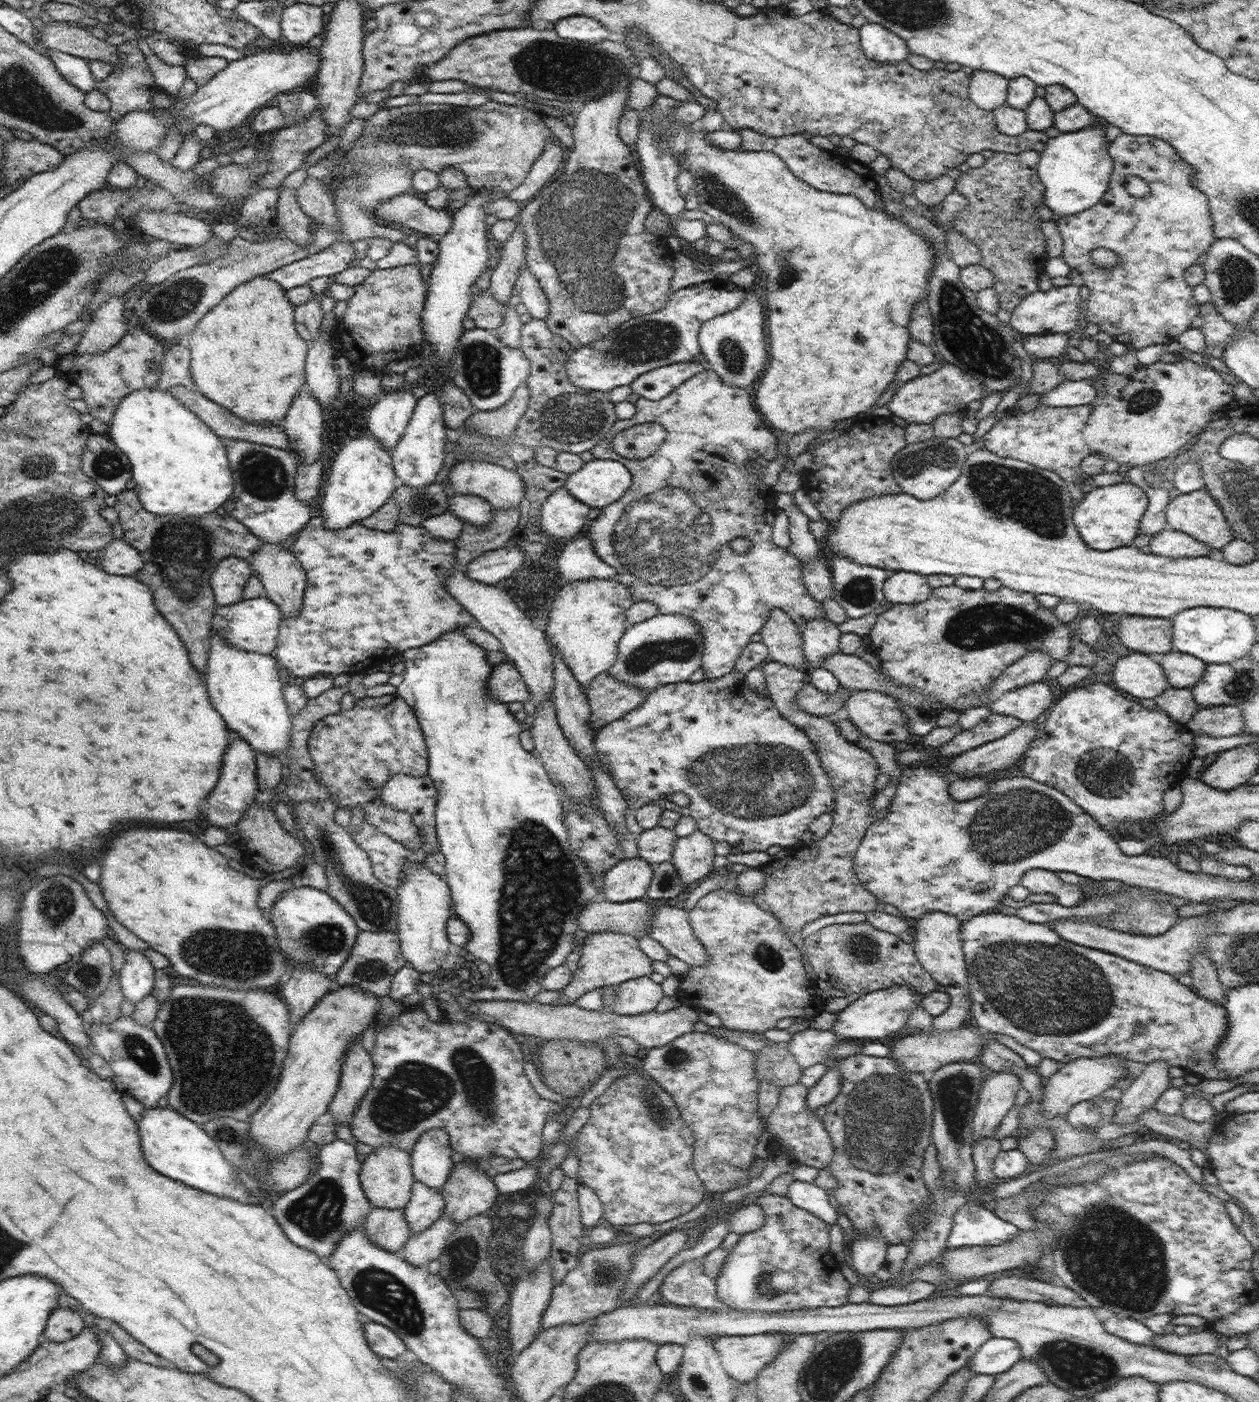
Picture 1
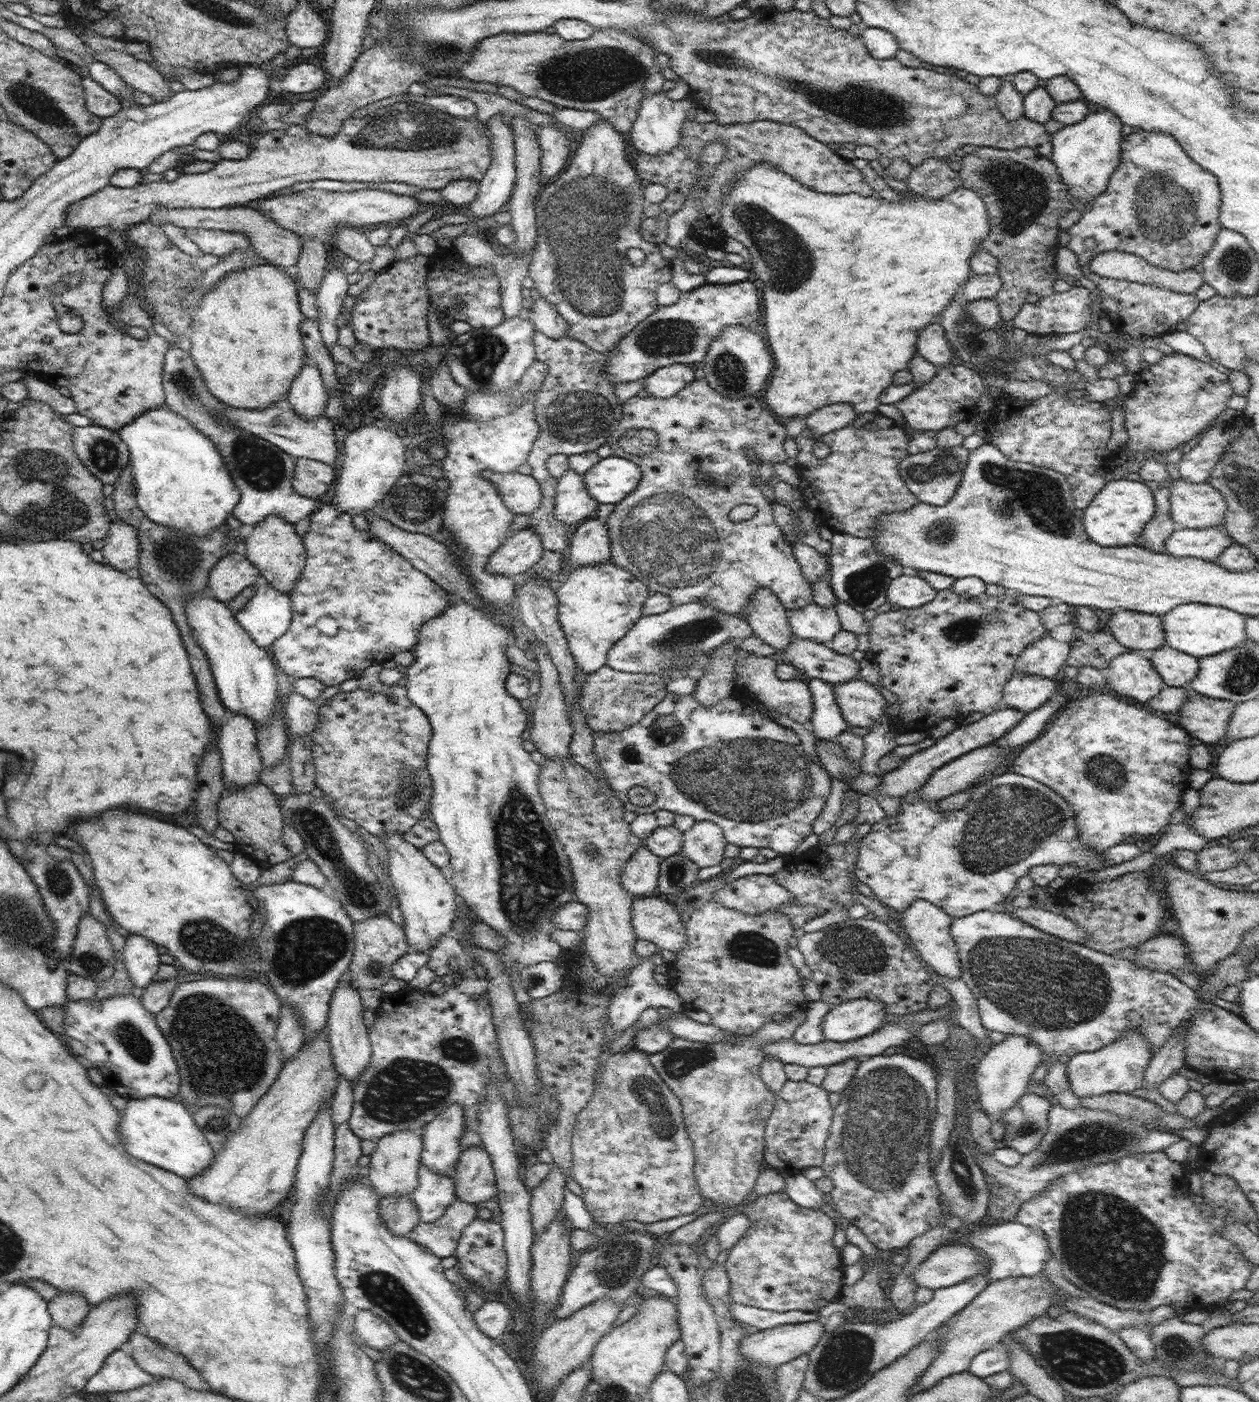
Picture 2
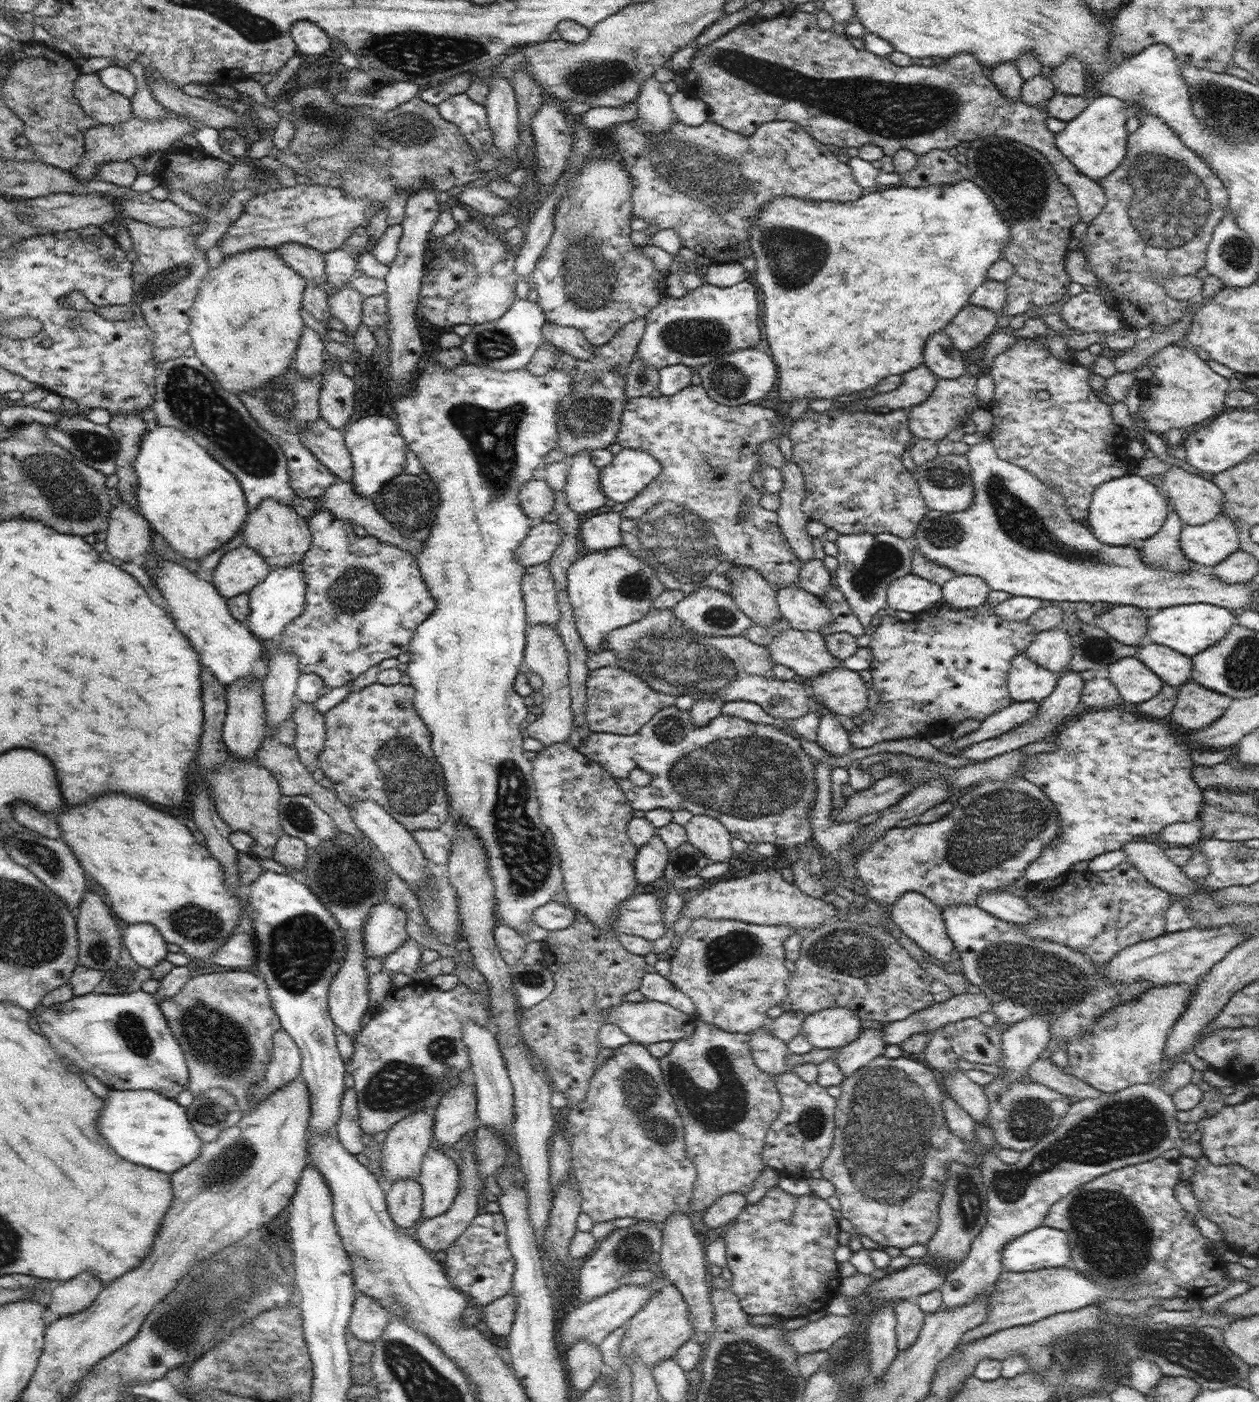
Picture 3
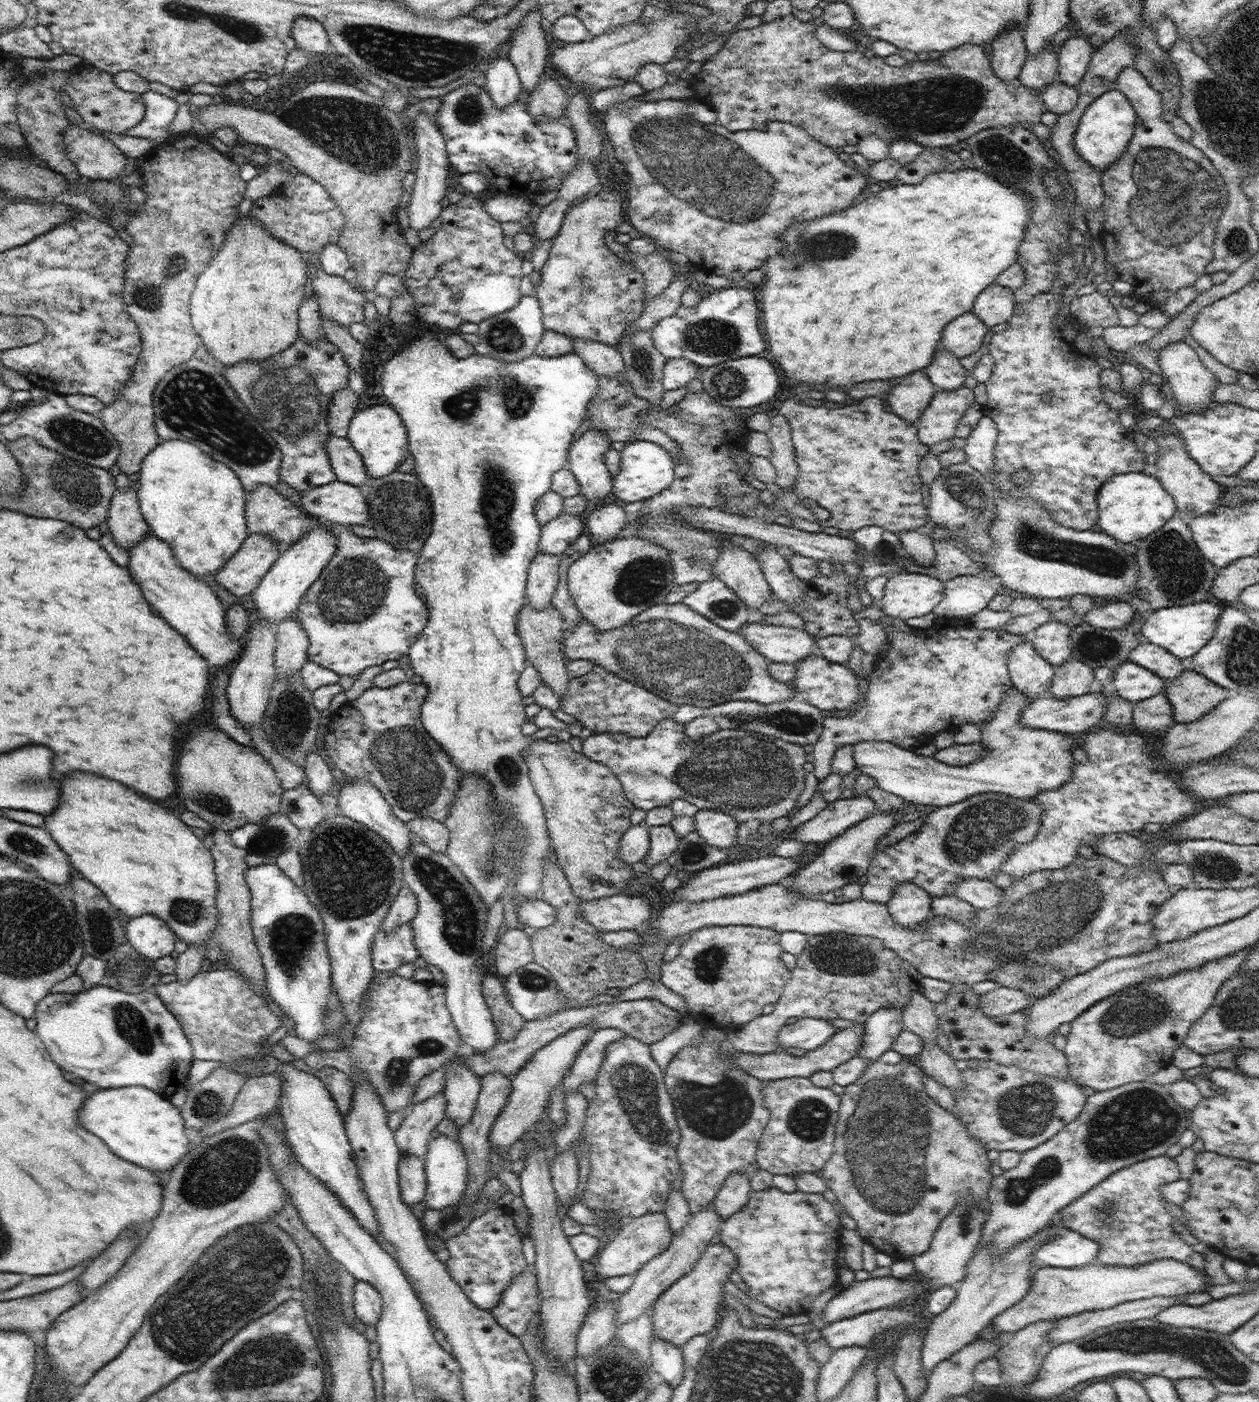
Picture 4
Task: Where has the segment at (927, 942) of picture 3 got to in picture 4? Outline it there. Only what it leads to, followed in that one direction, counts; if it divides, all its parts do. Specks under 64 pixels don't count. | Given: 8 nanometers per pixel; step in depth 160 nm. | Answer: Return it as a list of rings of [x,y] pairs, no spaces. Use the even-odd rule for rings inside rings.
[[[914,883],[895,886],[887,908],[893,920],[908,930],[918,930],[933,915],[931,897]]]

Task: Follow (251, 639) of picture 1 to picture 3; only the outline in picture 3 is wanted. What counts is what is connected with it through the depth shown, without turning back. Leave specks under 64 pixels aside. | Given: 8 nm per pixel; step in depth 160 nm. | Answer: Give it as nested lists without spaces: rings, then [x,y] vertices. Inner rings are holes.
[[[303,560],[293,565],[272,569],[260,584],[248,592],[251,611],[245,625],[260,641],[281,635],[286,626],[302,614],[307,587],[303,572],[305,572]]]

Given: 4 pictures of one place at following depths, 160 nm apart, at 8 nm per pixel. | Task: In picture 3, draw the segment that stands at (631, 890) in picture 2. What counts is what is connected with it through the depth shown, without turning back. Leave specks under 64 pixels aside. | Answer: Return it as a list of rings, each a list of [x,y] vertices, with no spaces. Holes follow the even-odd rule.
[[[655,834],[638,850],[634,866],[637,881],[641,884],[650,884],[664,876],[665,866],[669,861],[670,850],[666,843]]]

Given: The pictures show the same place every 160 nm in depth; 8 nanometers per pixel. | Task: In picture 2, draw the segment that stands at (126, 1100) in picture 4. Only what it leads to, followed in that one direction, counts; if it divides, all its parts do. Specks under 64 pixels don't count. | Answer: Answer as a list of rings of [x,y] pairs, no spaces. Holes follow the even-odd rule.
[[[158,1096],[128,1102],[126,1110],[122,1112],[120,1138],[128,1154],[163,1170],[171,1171],[186,1180],[192,1180],[208,1172],[207,1168],[216,1154],[204,1133],[194,1122],[193,1113],[184,1107],[184,1103]]]

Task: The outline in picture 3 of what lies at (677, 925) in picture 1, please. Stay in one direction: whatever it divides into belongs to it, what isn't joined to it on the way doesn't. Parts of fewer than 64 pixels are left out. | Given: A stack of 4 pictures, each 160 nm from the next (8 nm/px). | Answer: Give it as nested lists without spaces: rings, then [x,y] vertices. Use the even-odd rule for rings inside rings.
[[[636,894],[618,906],[616,931],[653,943],[668,932],[662,917],[662,903],[654,894]]]

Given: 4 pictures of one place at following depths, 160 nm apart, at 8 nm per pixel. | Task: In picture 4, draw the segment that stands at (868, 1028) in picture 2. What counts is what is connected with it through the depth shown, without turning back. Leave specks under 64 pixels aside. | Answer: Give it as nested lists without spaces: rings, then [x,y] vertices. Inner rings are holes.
[[[799,1018],[793,1024],[785,1024],[778,1032],[778,1051],[802,1048],[812,1051],[823,1046],[839,1029],[826,1018]]]

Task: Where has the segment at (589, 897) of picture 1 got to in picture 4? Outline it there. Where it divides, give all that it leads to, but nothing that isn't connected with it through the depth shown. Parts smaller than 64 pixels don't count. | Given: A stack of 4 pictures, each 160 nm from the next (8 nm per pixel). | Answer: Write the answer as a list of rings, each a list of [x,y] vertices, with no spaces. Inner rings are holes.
[[[427,331],[417,334],[412,342],[402,347],[391,359],[388,359],[388,362],[383,366],[381,382],[387,404],[396,409],[396,413],[405,425],[409,452],[415,460],[415,467],[412,471],[429,491],[433,512],[433,523],[428,538],[417,558],[413,584],[416,594],[419,595],[422,602],[425,602],[429,619],[417,641],[412,643],[407,652],[411,668],[416,675],[422,677],[421,682],[428,688],[428,696],[420,709],[421,721],[430,736],[441,744],[441,748],[448,754],[449,759],[452,759],[453,765],[457,766],[462,776],[465,777],[468,773],[481,774],[493,786],[493,793],[497,800],[495,805],[500,812],[512,817],[526,828],[526,848],[522,850],[519,870],[517,870],[516,878],[513,880],[514,884],[509,890],[517,902],[521,903],[526,900],[530,902],[537,898],[537,893],[541,890],[545,858],[548,853],[554,853],[554,848],[550,843],[545,812],[540,797],[535,793],[526,759],[520,754],[522,750],[528,748],[530,738],[528,735],[522,734],[521,731],[522,724],[527,722],[526,705],[522,702],[523,697],[520,695],[517,684],[525,669],[527,656],[517,629],[517,614],[525,603],[527,570],[532,560],[538,555],[538,545],[541,540],[542,527],[535,515],[536,501],[551,490],[552,474],[568,467],[568,452],[573,444],[572,438],[574,438],[576,430],[583,424],[588,403],[593,400],[600,389],[599,376],[585,363],[585,360],[582,360],[578,353],[574,352],[560,356],[554,355],[553,357],[534,354],[514,362],[506,362],[476,352],[464,358],[456,358],[447,346]]]

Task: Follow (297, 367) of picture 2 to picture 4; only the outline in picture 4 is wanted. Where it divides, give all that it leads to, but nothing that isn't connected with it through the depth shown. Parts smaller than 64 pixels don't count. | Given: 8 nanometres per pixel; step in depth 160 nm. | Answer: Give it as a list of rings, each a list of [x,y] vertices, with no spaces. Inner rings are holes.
[[[248,215],[237,218],[225,233],[222,246],[198,275],[190,299],[193,329],[203,344],[208,346],[210,356],[224,366],[232,366],[242,360],[260,362],[271,359],[292,346],[298,340],[299,308],[305,298],[304,289],[309,274],[307,261],[304,252],[270,234],[260,220]]]

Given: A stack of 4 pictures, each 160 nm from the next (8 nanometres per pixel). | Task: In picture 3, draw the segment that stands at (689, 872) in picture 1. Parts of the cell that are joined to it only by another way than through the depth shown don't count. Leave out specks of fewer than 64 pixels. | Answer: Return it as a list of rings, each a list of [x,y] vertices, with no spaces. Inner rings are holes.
[[[694,815],[684,828],[687,841],[701,850],[709,862],[725,862],[734,854],[732,836],[717,818]]]

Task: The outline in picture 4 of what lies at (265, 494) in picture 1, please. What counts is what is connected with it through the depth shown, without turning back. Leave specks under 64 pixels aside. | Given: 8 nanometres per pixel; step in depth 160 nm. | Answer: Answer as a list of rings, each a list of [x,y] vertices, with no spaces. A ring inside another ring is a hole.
[[[192,358],[171,368],[156,385],[153,409],[161,441],[190,442],[217,462],[225,463],[238,476],[247,494],[256,486],[274,488],[280,483],[281,451],[276,442],[212,364]]]

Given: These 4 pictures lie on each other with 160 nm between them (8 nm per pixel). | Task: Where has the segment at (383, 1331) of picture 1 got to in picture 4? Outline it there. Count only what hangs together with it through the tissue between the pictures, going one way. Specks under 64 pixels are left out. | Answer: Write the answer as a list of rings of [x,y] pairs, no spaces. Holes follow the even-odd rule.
[[[357,1281],[353,1298],[353,1307],[357,1318],[366,1326],[376,1324],[383,1309],[381,1294],[370,1283]]]

